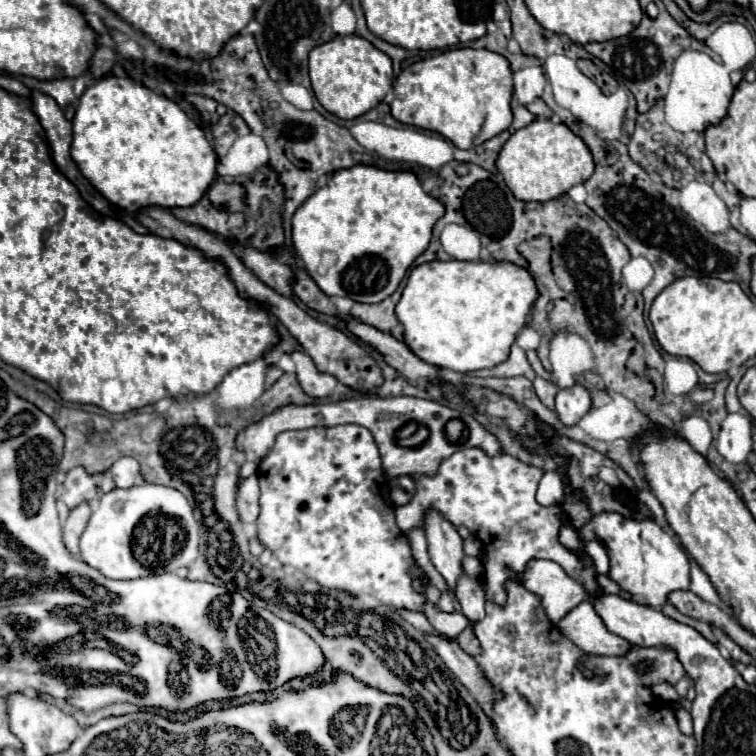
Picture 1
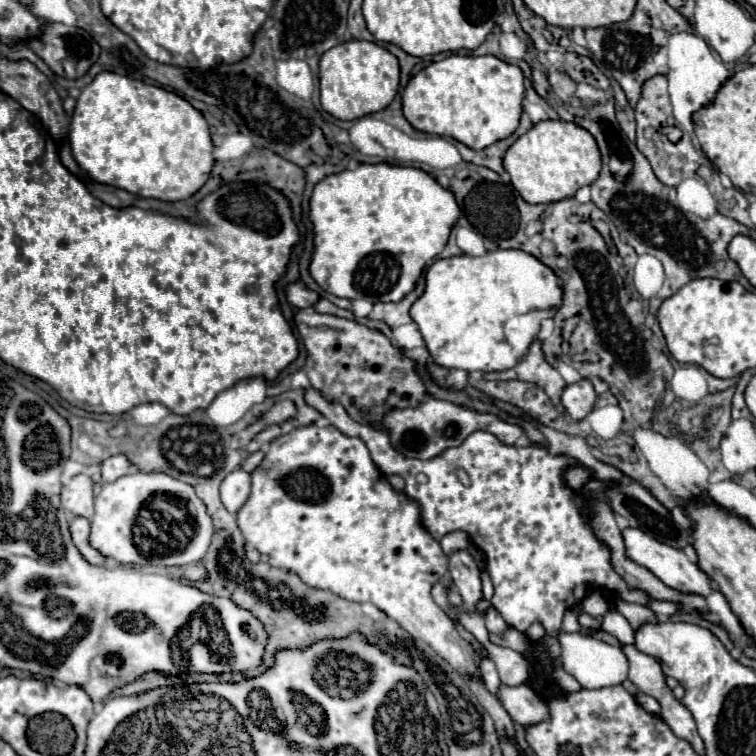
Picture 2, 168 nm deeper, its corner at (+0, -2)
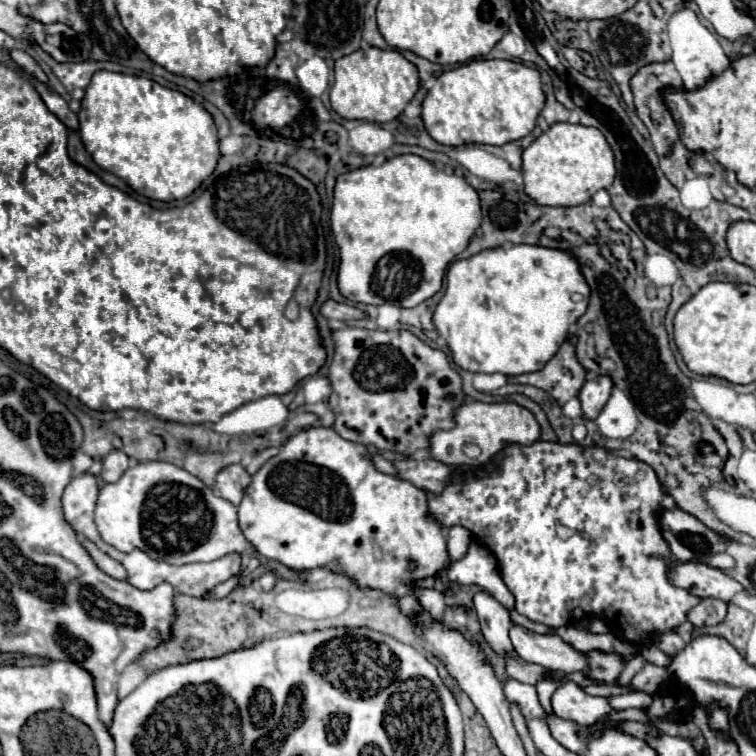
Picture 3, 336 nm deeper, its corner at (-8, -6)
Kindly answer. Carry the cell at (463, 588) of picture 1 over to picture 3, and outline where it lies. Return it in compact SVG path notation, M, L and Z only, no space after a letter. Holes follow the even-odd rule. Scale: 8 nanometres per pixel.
M512 624L508 634L510 634L516 654L530 664L540 664L540 666L556 670L560 674L588 670L586 654L574 650L556 634L540 636L540 634L534 634L534 632L518 626L518 624Z

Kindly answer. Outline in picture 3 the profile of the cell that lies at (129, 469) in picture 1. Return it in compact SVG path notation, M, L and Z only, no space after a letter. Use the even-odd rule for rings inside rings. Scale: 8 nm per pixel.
M112 450L104 460L102 460L102 480L112 484L116 480L120 480L120 476L130 468L130 458L120 452L120 450Z

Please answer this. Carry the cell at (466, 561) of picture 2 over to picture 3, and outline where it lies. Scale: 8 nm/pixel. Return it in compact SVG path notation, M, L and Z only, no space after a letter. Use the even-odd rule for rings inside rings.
M478 592L474 596L474 612L478 616L478 622L482 626L482 634L486 642L494 648L496 654L514 654L508 630L512 626L512 620L508 616L508 610L488 592Z

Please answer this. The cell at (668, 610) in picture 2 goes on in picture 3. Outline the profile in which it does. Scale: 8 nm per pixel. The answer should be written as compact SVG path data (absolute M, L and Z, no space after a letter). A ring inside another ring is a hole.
M702 598L700 604L696 604L696 608L692 608L692 612L688 612L688 620L694 626L712 626L712 624L720 624L726 616L728 604L716 598Z

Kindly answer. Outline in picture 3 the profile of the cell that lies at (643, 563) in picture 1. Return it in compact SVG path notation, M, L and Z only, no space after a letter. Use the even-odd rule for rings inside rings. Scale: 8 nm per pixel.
M670 560L668 578L674 586L684 588L698 598L708 596L728 602L736 592L744 590L742 584L706 564L680 564L680 560Z

